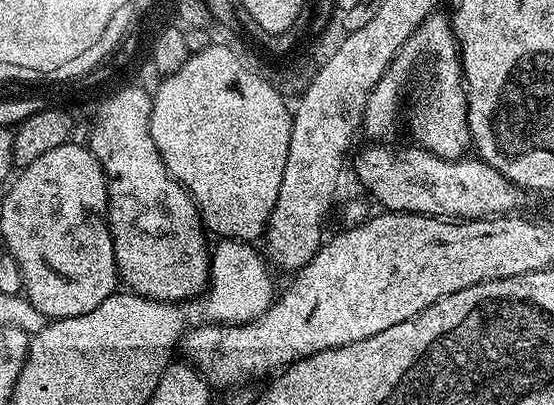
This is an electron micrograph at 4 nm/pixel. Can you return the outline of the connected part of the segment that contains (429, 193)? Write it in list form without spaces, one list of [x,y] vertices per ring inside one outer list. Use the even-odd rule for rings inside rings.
[[[368,144],[365,150],[357,149],[351,159],[350,166],[356,169],[358,177],[364,181],[364,186],[381,202],[385,211],[394,214],[425,214],[431,218],[446,218],[449,220],[463,220],[465,218],[495,218],[516,212],[526,198],[525,191],[519,186],[508,182],[504,176],[490,164],[486,164],[475,156],[463,158],[440,158],[431,154],[419,144],[411,144],[405,150],[390,150],[380,146],[384,144]]]

